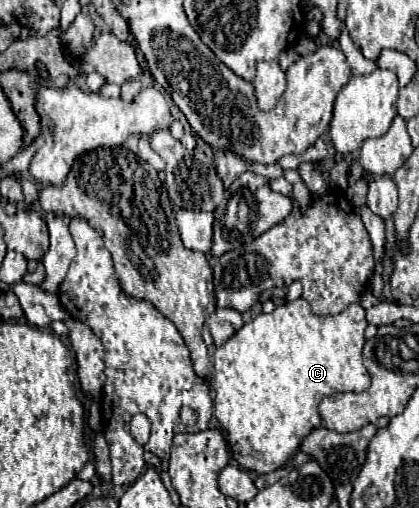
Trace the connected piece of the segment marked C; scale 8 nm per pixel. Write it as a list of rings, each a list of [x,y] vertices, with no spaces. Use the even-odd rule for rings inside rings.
[[[297,299],[293,303],[277,305],[269,315],[257,315],[225,345],[217,347],[211,379],[211,387],[215,389],[215,417],[227,433],[231,455],[241,469],[265,475],[283,467],[297,453],[301,441],[321,425],[317,405],[323,397],[339,391],[363,391],[369,387],[369,373],[361,361],[365,327],[365,309],[361,305],[349,305],[339,315],[317,317],[311,313],[305,299]]]

